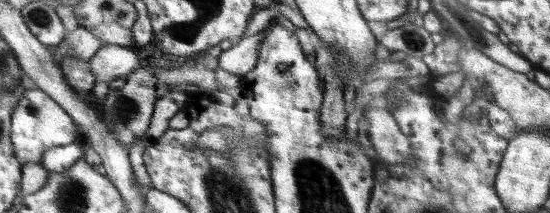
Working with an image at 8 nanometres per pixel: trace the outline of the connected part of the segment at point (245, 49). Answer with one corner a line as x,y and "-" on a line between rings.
270,25
266,26
262,32
254,34
254,36
248,36
233,42
231,48
223,50
220,54
217,68
241,78
254,71
259,60
259,45
264,41
268,31
270,31

